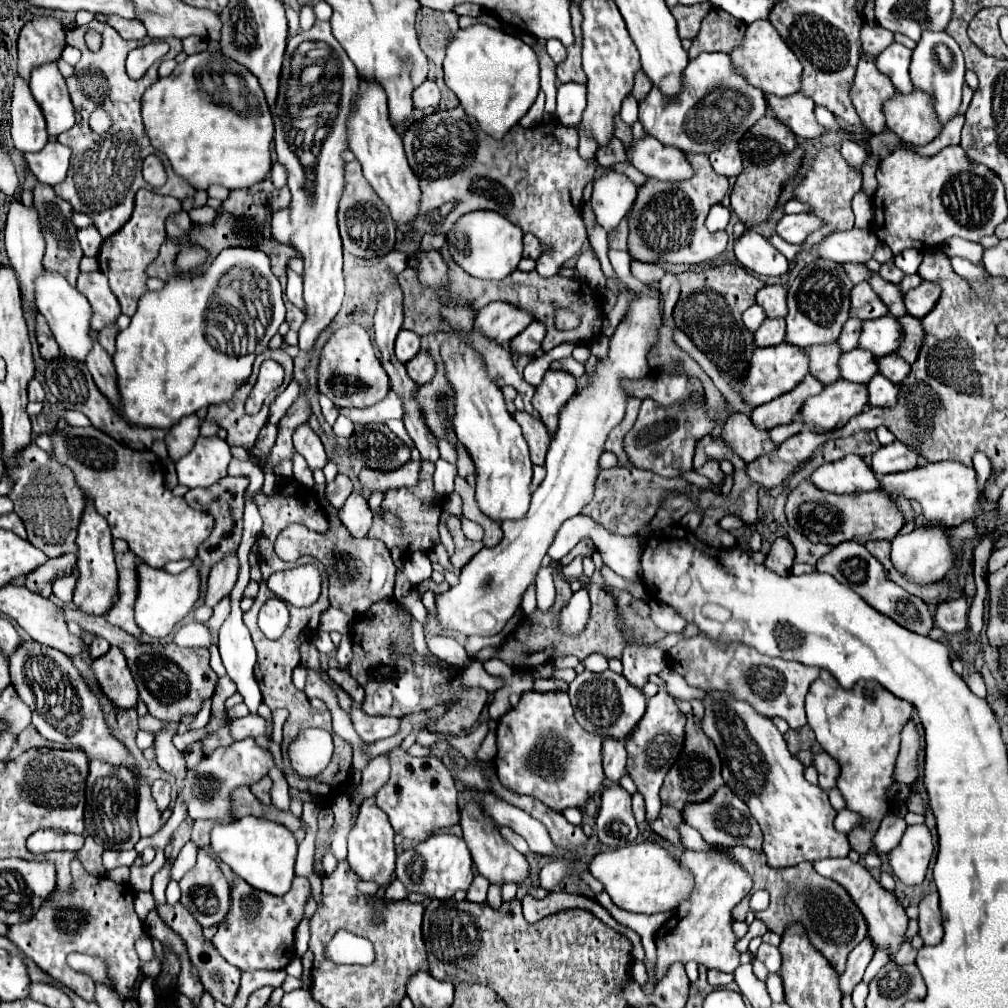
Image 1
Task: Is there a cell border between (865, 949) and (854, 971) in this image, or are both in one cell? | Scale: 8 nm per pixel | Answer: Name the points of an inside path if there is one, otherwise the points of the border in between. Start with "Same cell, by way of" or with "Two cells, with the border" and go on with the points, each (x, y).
Same cell, by way of (861, 961)

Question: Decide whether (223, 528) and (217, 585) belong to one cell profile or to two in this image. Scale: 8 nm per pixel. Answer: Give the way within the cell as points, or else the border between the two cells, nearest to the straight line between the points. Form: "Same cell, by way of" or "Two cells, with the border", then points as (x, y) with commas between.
Two cells, with the border (211, 568), (214, 565), (216, 565), (216, 563), (222, 562), (222, 559), (225, 559), (225, 556), (227, 554), (236, 553)

